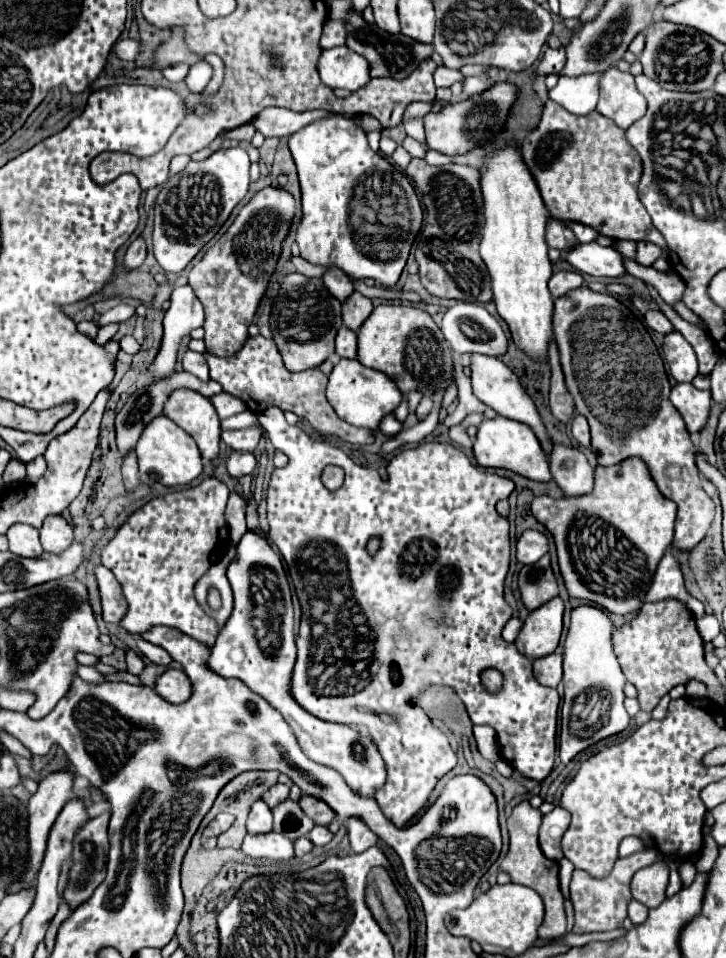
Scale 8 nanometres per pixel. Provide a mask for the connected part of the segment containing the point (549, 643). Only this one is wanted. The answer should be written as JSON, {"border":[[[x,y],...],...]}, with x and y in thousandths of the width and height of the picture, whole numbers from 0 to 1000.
{"border":[[[763,624],[760,628],[752,628],[741,637],[730,639],[708,670],[713,681],[730,689],[760,683],[771,670],[774,641],[777,630],[771,624]]]}

